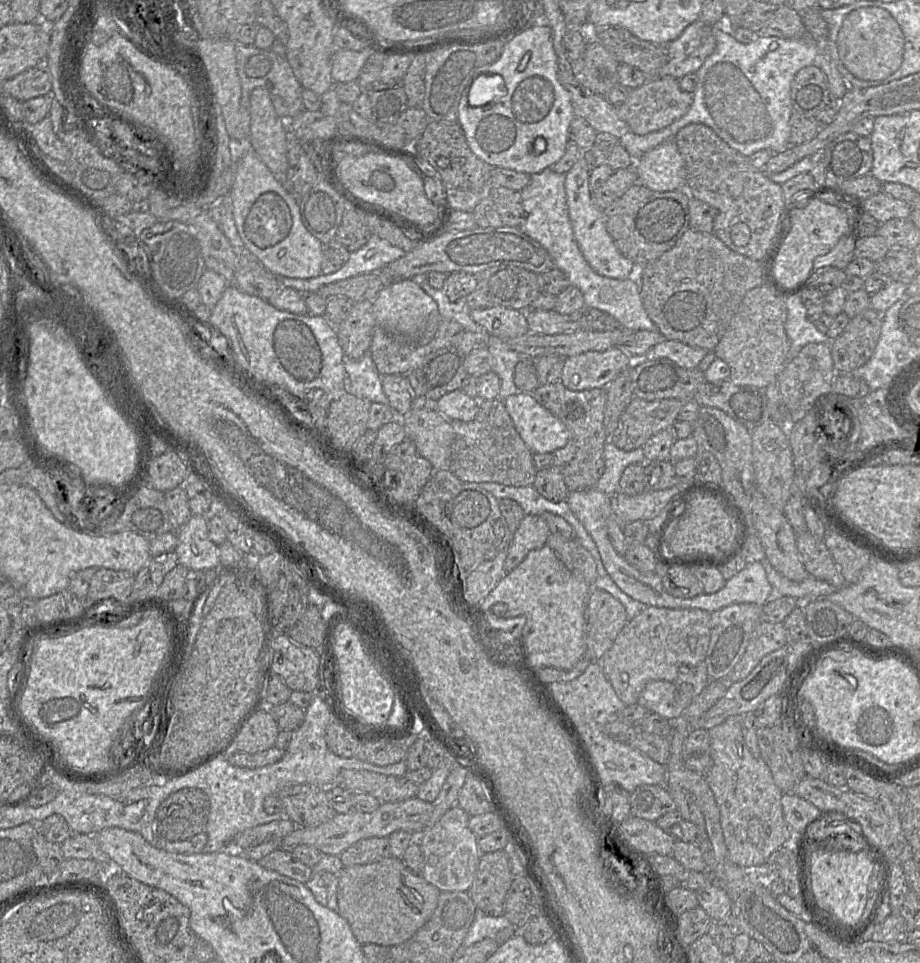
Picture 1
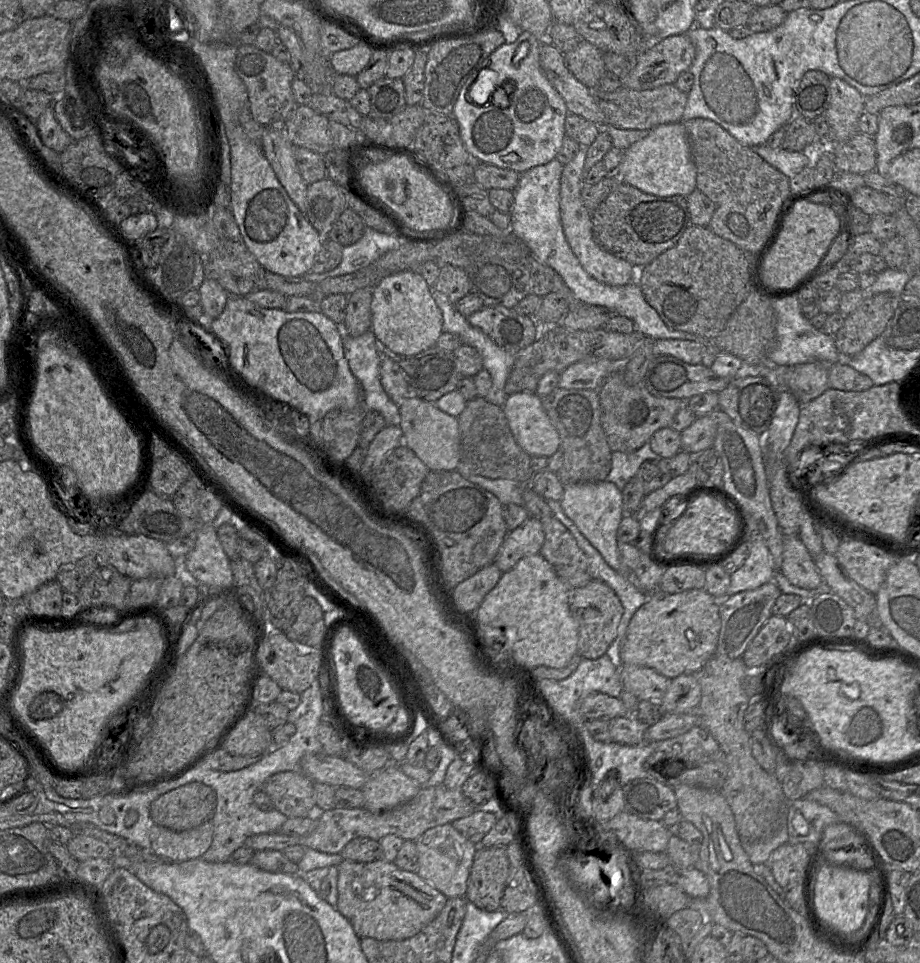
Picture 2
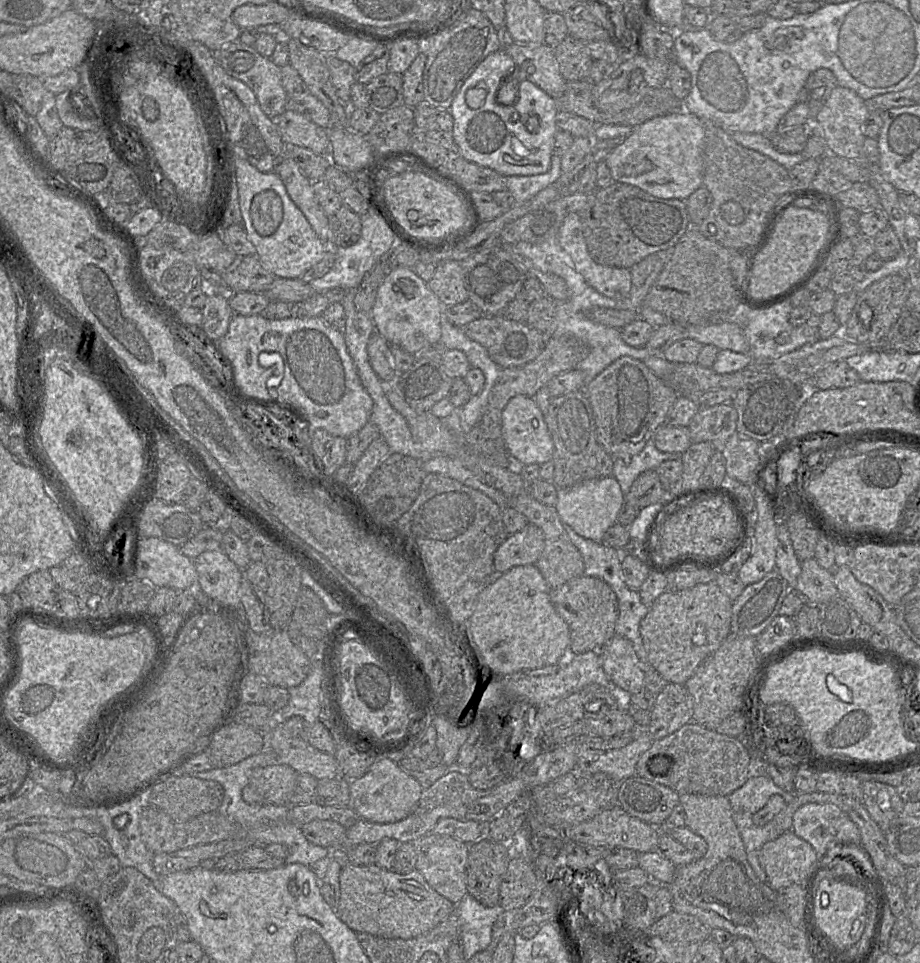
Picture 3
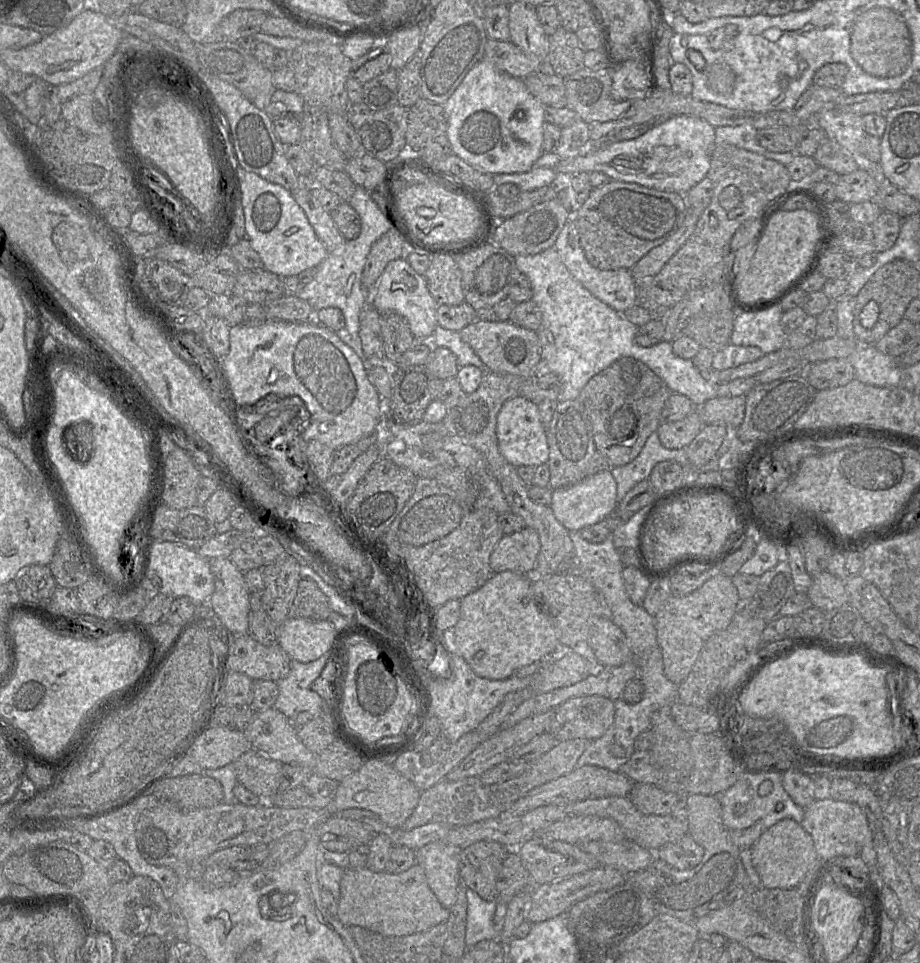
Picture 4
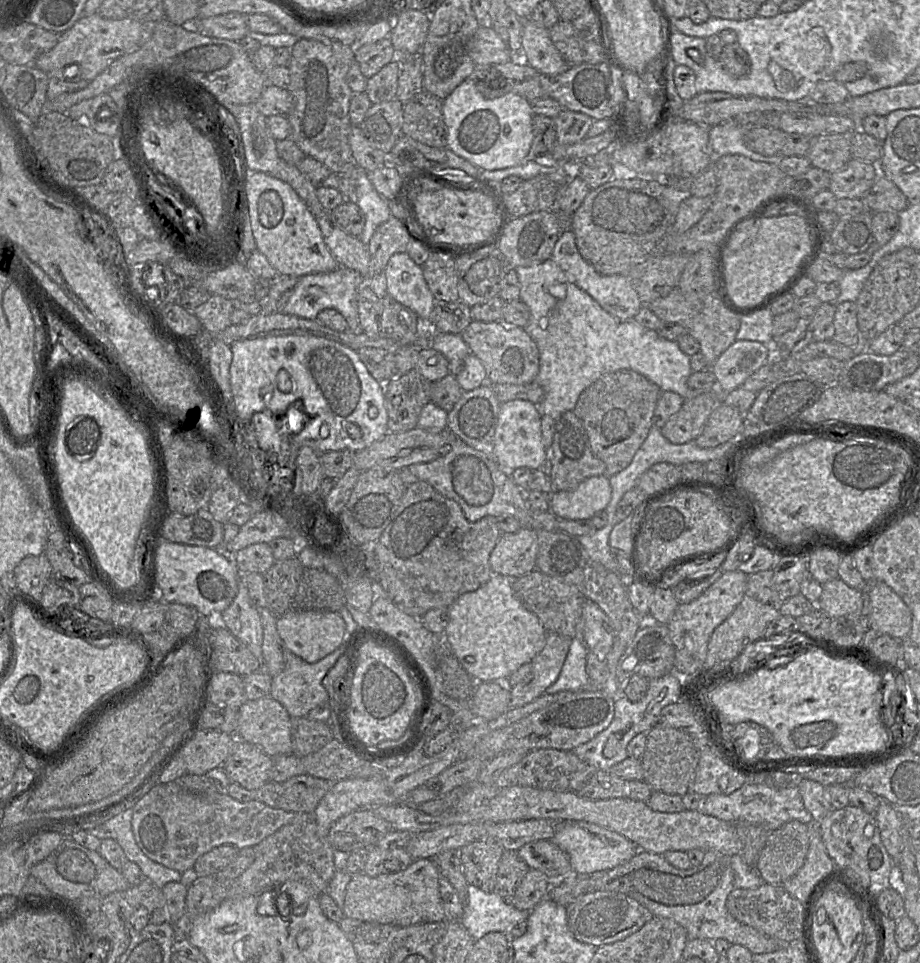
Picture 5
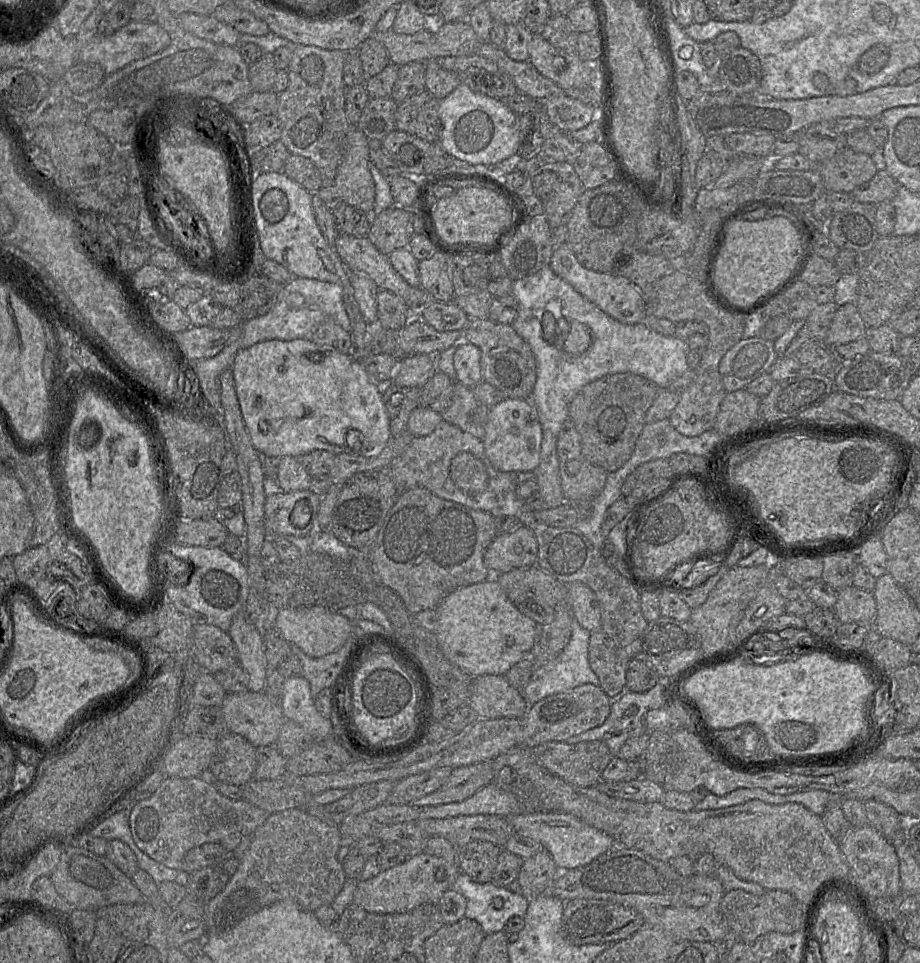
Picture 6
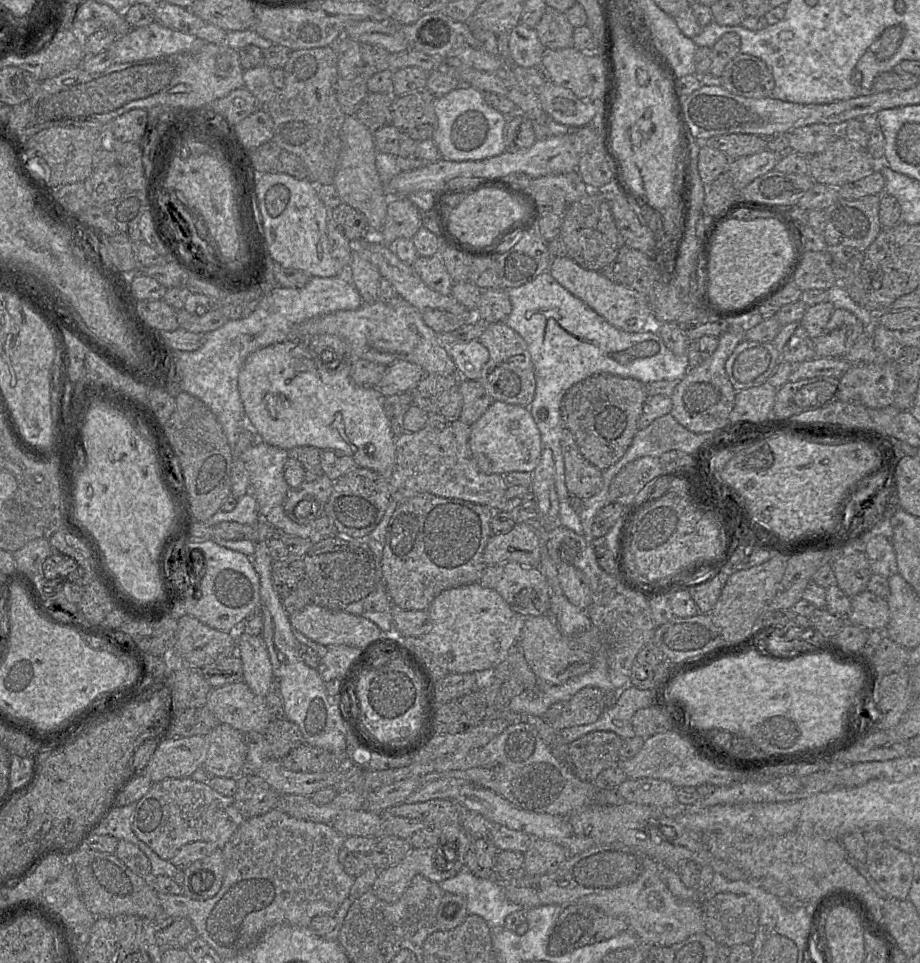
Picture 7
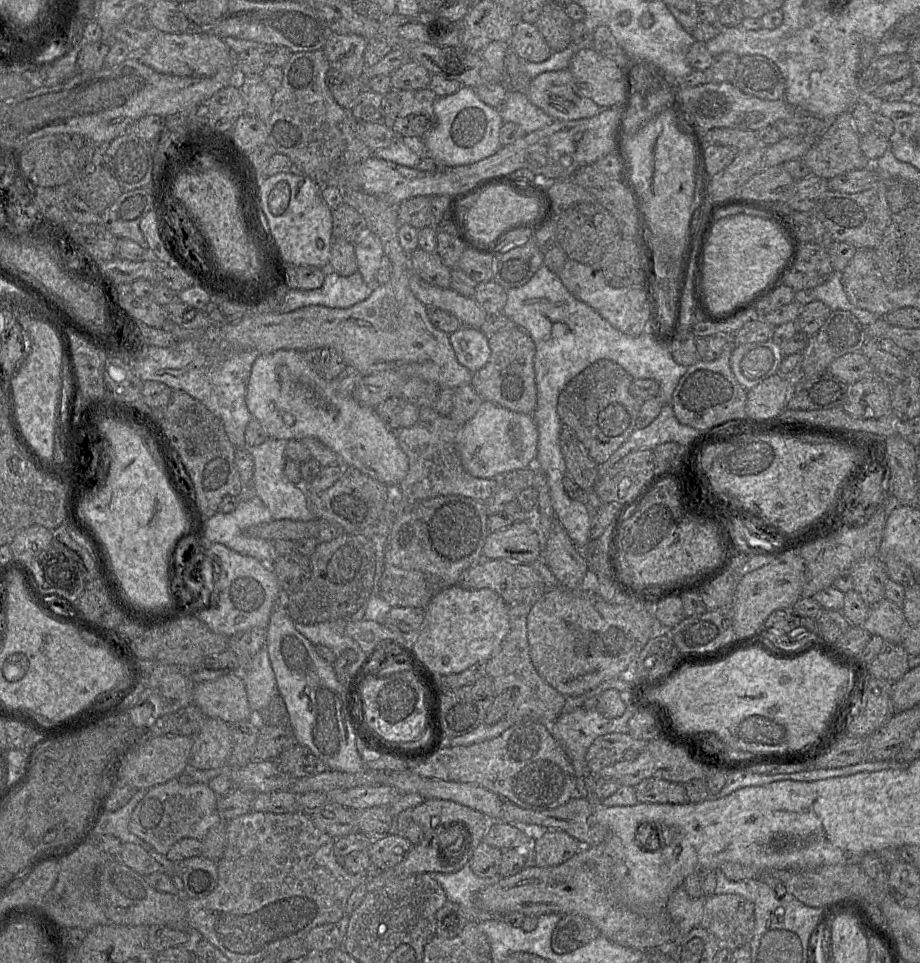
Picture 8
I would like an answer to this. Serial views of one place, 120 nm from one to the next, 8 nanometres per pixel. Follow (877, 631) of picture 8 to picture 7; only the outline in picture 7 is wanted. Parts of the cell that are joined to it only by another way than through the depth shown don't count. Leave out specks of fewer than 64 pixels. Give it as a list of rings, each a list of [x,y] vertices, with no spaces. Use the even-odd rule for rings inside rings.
[[[868,590],[850,598],[851,608],[845,618],[846,623],[866,631],[885,631],[889,622],[889,607],[886,599]]]

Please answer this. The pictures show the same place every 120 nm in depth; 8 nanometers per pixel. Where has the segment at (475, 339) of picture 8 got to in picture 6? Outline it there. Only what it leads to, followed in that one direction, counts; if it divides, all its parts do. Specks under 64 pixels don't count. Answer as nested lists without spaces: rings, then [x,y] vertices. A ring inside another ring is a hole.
[[[463,340],[457,346],[454,353],[454,367],[457,372],[457,382],[468,388],[473,388],[483,381],[481,370],[481,350],[474,344]]]

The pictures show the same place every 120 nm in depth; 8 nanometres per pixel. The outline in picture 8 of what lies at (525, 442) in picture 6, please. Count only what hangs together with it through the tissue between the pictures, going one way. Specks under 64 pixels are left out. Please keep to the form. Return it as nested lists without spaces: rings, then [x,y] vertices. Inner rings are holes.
[[[483,401],[475,416],[459,429],[457,451],[464,469],[480,479],[500,479],[508,472],[535,464],[538,430],[532,415]]]

